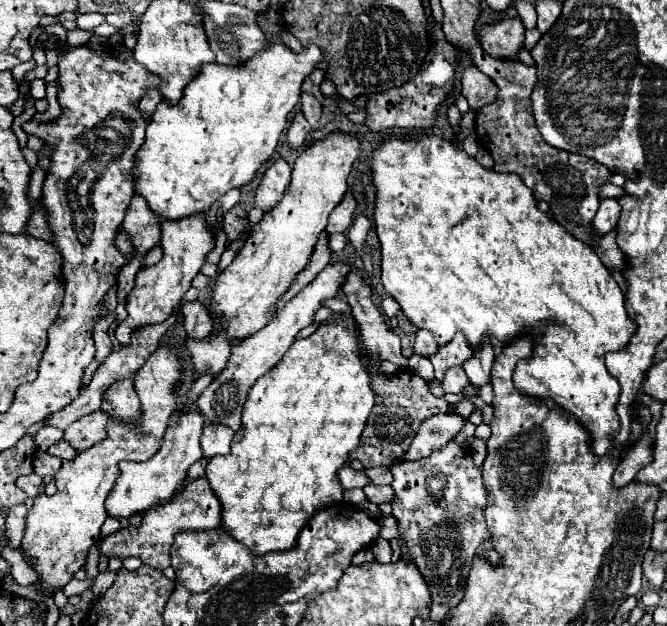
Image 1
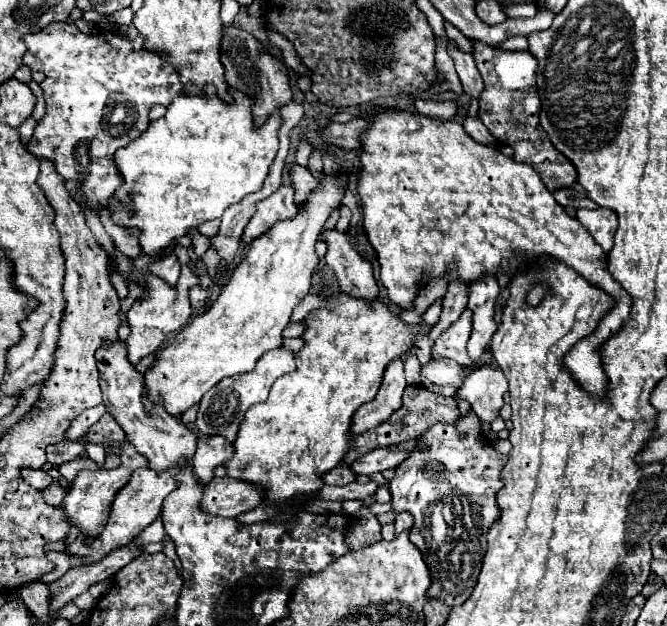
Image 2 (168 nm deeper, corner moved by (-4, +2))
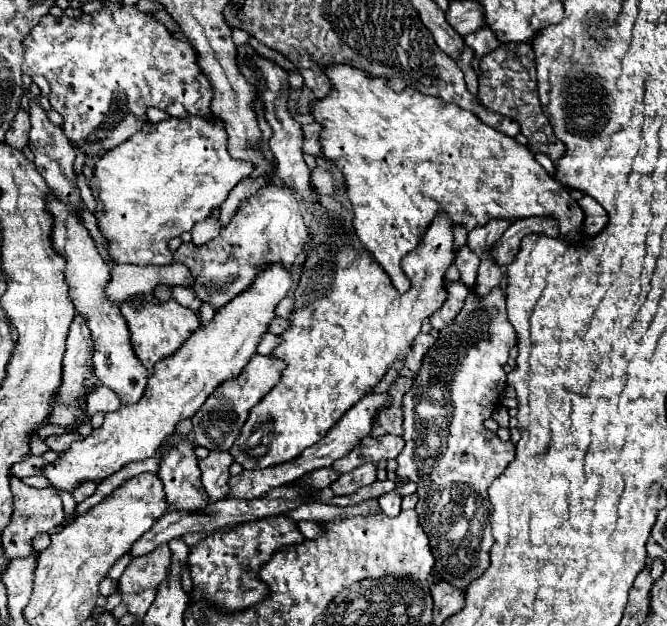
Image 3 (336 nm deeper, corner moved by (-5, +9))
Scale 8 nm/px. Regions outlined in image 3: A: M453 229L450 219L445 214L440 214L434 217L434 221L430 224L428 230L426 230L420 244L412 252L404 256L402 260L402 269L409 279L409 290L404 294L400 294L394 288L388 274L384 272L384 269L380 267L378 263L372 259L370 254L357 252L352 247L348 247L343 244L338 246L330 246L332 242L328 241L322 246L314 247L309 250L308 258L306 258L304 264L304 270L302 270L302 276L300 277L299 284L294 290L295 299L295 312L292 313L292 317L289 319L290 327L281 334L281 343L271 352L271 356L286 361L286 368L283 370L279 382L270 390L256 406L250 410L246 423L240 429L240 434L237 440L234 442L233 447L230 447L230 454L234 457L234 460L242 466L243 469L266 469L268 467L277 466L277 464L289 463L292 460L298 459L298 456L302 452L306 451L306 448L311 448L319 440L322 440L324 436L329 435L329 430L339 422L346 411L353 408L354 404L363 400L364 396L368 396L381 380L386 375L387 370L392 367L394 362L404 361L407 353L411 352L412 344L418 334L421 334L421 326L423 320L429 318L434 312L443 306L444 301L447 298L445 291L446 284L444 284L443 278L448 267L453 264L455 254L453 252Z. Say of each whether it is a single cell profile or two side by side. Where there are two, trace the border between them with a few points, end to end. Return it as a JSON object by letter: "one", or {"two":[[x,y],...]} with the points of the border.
{"A":"one"}

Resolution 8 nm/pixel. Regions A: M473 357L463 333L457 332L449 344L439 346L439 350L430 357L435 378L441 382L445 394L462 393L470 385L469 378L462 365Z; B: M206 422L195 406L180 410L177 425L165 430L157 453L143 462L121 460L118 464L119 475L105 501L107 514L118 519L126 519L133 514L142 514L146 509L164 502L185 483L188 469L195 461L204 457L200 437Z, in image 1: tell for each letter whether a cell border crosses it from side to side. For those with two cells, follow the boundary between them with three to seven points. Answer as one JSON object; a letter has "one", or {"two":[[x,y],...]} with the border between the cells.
{"A":{"two":[[461,368],[451,367],[443,375],[441,382]]},"B":"one"}

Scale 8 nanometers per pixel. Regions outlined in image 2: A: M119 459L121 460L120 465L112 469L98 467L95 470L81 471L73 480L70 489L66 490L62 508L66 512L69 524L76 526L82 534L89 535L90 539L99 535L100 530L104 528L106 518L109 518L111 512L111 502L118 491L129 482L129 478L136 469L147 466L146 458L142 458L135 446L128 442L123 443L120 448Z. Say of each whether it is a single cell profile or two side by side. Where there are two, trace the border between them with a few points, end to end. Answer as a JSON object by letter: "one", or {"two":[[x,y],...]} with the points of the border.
{"A":"one"}

